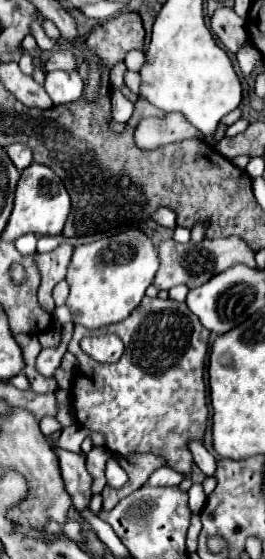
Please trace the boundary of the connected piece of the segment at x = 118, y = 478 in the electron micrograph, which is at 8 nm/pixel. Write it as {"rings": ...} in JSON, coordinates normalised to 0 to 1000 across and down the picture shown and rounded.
{"rings":[[[419,819],[404,826],[396,848],[404,848],[404,869],[419,869],[419,873],[464,873],[487,862],[487,852],[472,848],[472,841],[449,834],[449,826],[434,819]]]}

